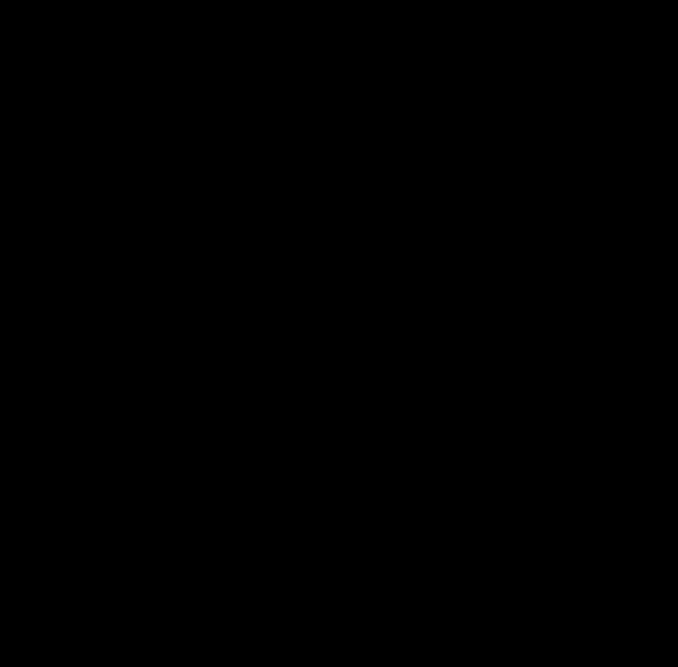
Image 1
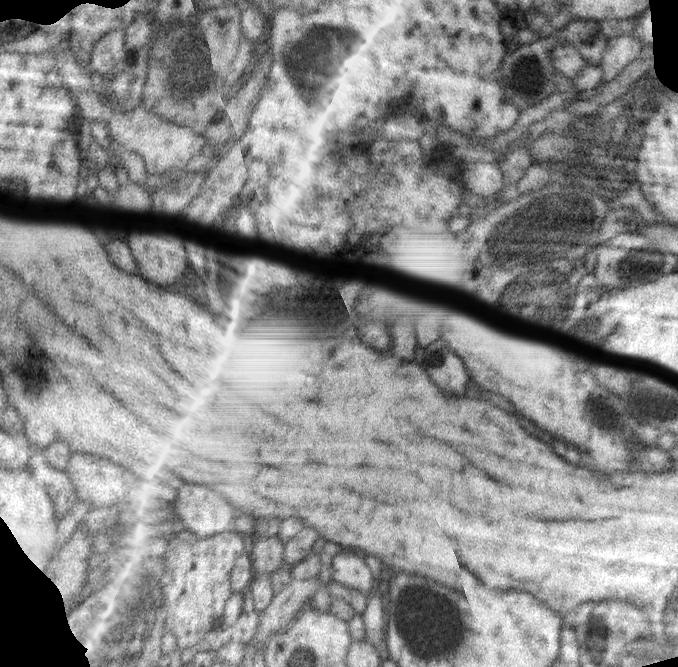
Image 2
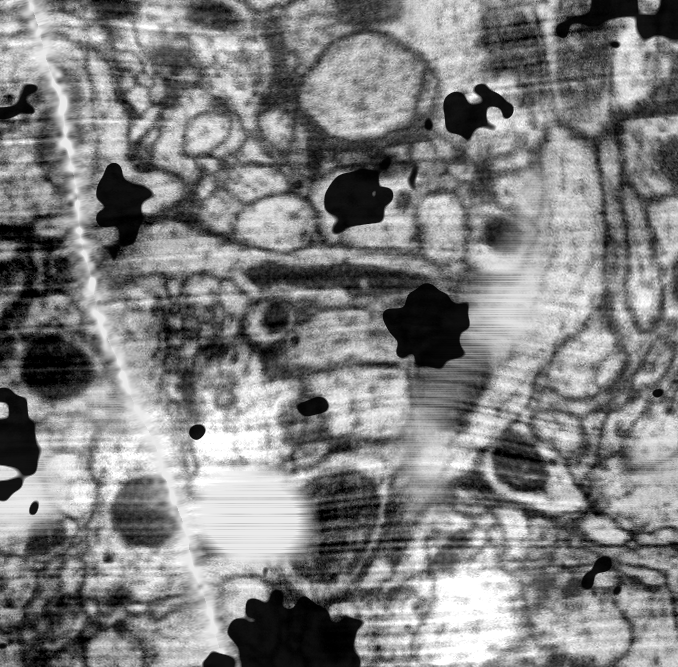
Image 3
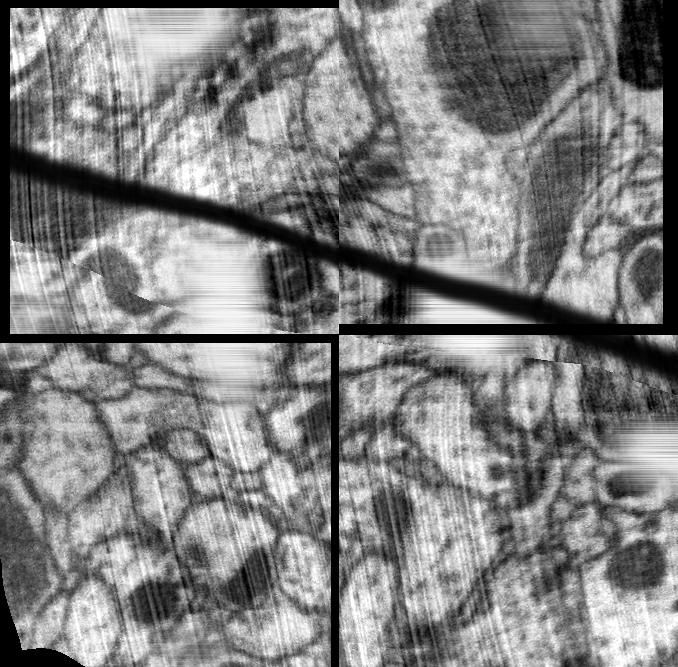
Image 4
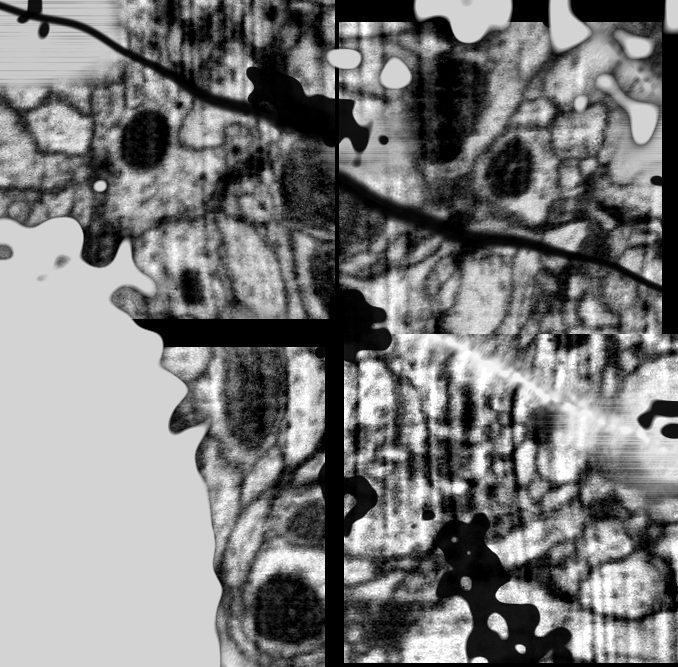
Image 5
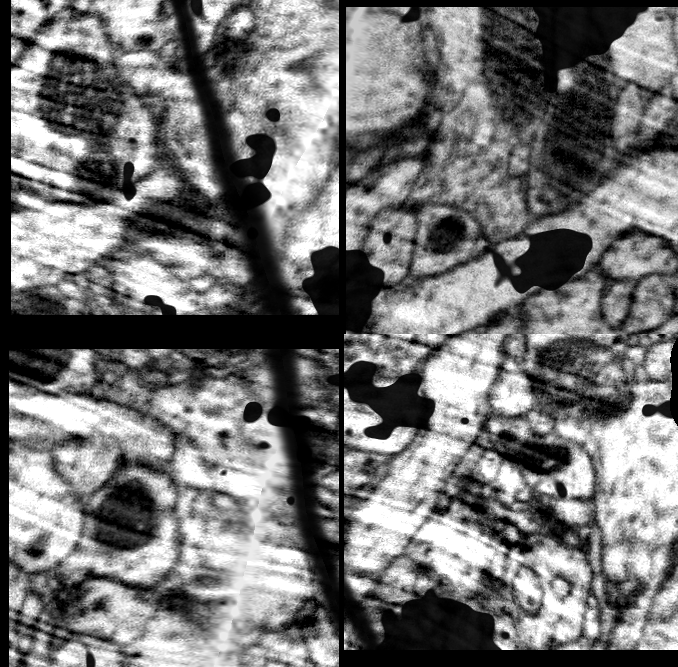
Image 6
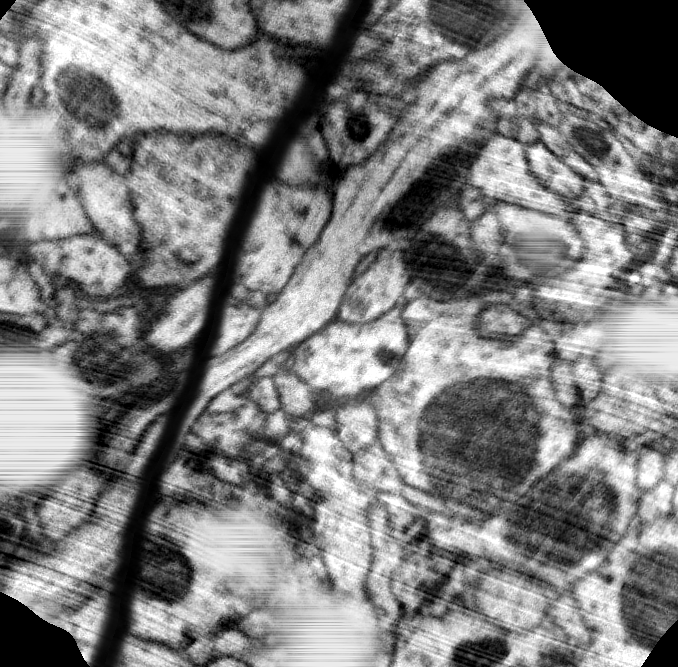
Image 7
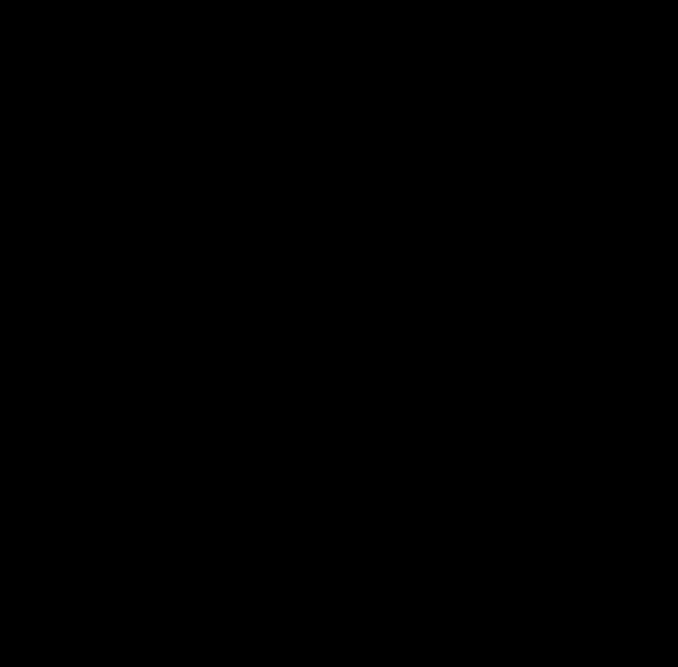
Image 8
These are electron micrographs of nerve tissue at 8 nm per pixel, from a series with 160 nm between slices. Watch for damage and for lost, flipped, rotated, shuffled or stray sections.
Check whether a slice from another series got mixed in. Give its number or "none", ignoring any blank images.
2

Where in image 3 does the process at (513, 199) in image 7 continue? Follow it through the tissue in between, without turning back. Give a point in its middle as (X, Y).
(590, 362)

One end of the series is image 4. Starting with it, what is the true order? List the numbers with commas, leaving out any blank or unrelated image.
4, 6, 3, 5, 7

